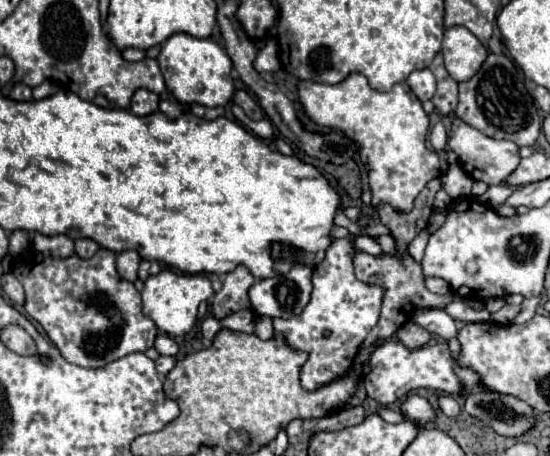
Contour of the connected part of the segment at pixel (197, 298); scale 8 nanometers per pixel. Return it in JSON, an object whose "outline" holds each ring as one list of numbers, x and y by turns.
{"outline":[[163,269,161,273,145,279,145,287,141,291,143,313,151,317,157,329,165,331,167,335,185,335,195,327,199,303,211,295,212,283,205,274,175,273,171,269]]}

